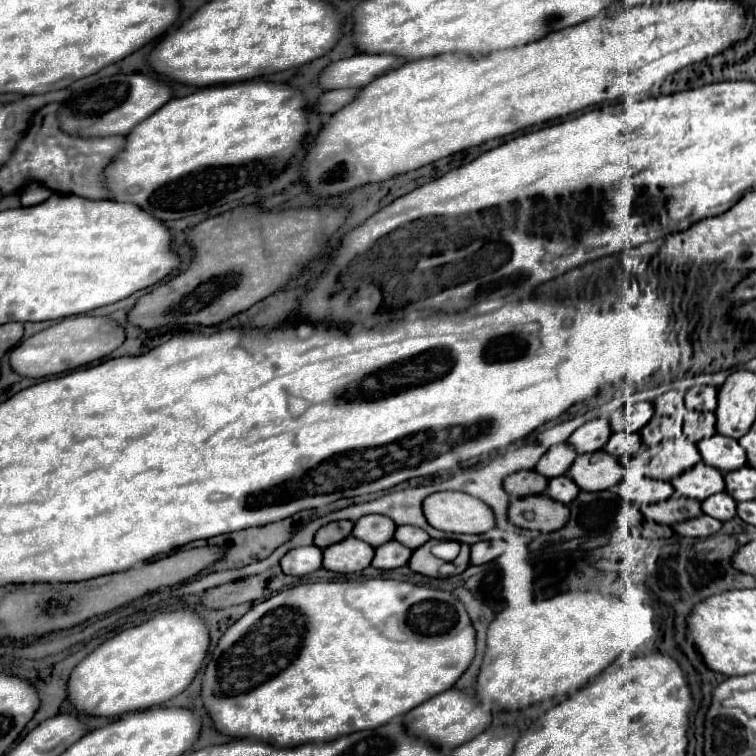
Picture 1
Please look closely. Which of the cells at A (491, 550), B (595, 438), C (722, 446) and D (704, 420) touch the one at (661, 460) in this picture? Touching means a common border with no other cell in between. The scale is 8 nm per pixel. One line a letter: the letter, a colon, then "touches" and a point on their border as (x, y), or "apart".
A: apart
B: apart
C: touches (698, 451)
D: touches (690, 440)

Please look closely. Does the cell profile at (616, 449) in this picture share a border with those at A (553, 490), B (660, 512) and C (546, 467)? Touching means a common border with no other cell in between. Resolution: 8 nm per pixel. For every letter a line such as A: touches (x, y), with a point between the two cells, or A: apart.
A: apart
B: apart
C: apart

